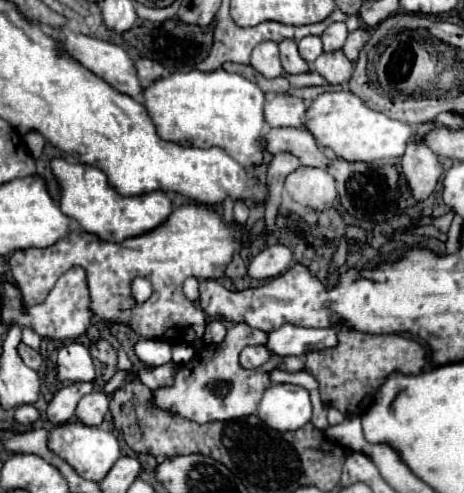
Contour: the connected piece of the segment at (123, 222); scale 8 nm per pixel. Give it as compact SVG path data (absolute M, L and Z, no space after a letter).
M56 157L50 161L50 169L60 185L62 213L76 219L84 231L94 233L100 239L124 241L128 237L142 235L158 227L172 211L172 201L162 191L152 191L152 193L144 193L136 197L122 197L108 185L106 175L98 167L70 163L62 157Z

